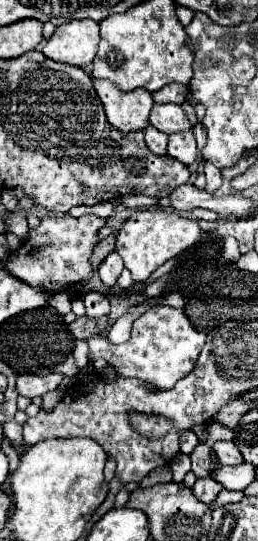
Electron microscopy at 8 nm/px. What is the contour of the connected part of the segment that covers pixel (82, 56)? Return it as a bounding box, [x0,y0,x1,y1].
[43,19,99,69]

